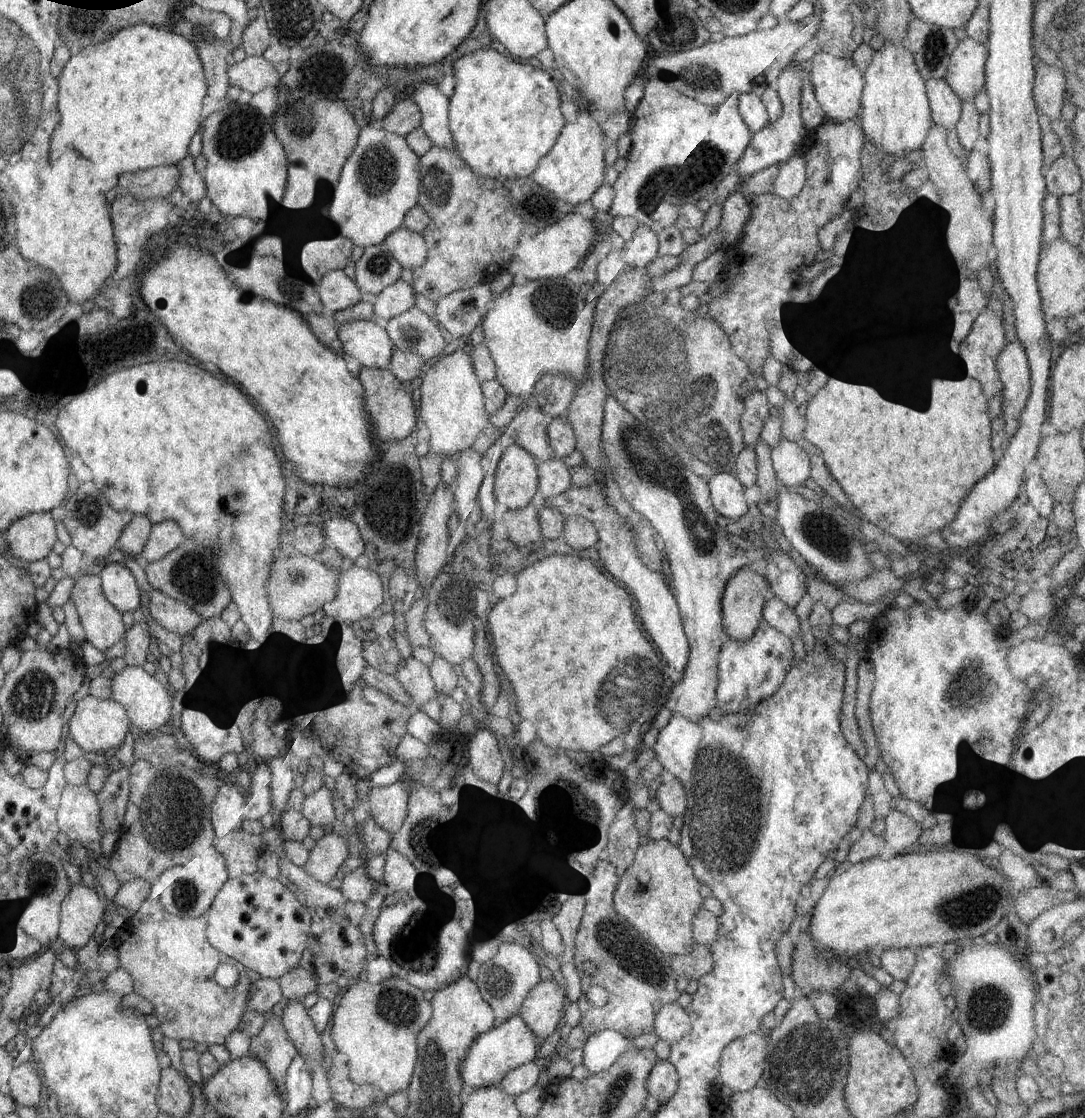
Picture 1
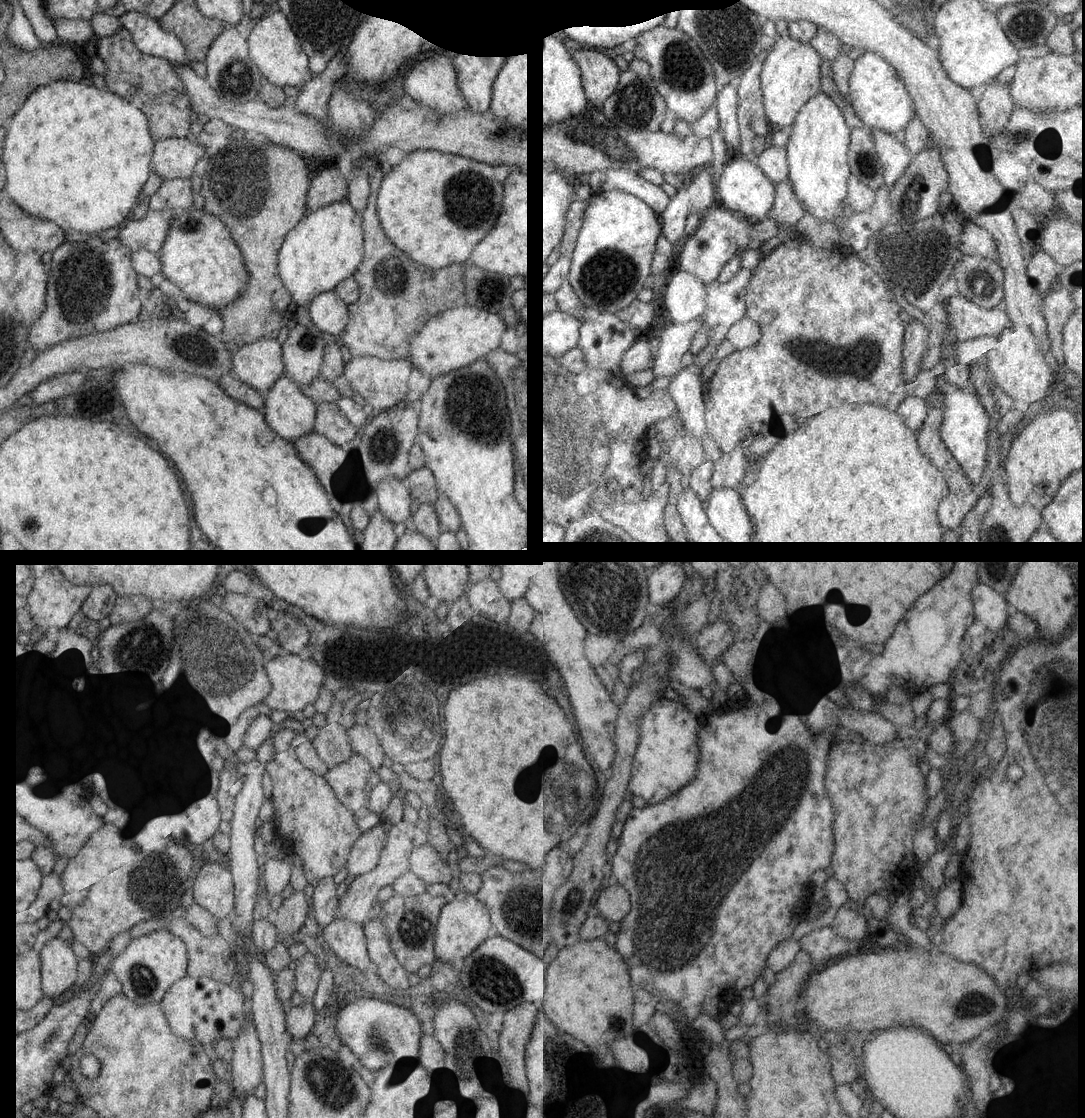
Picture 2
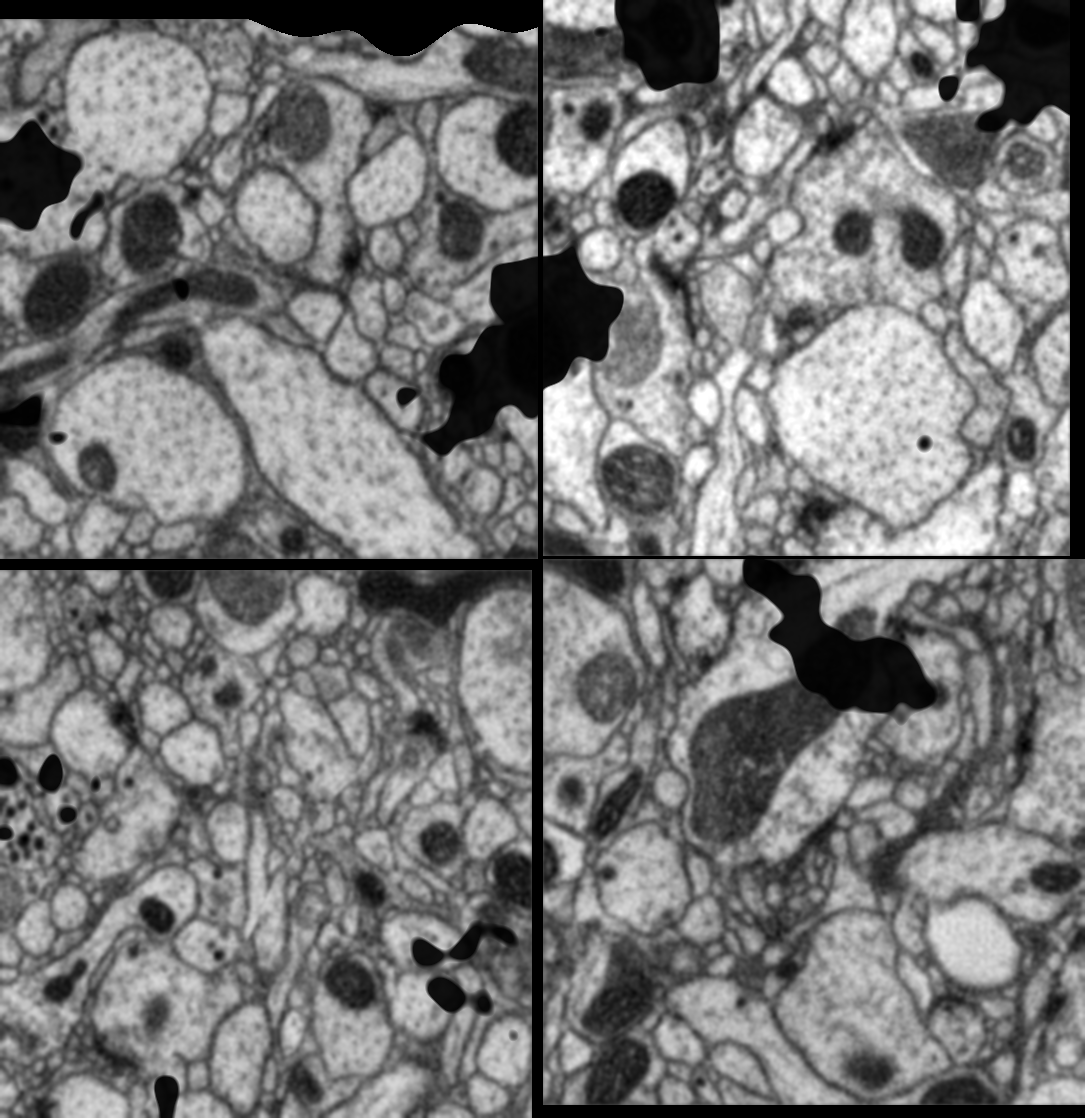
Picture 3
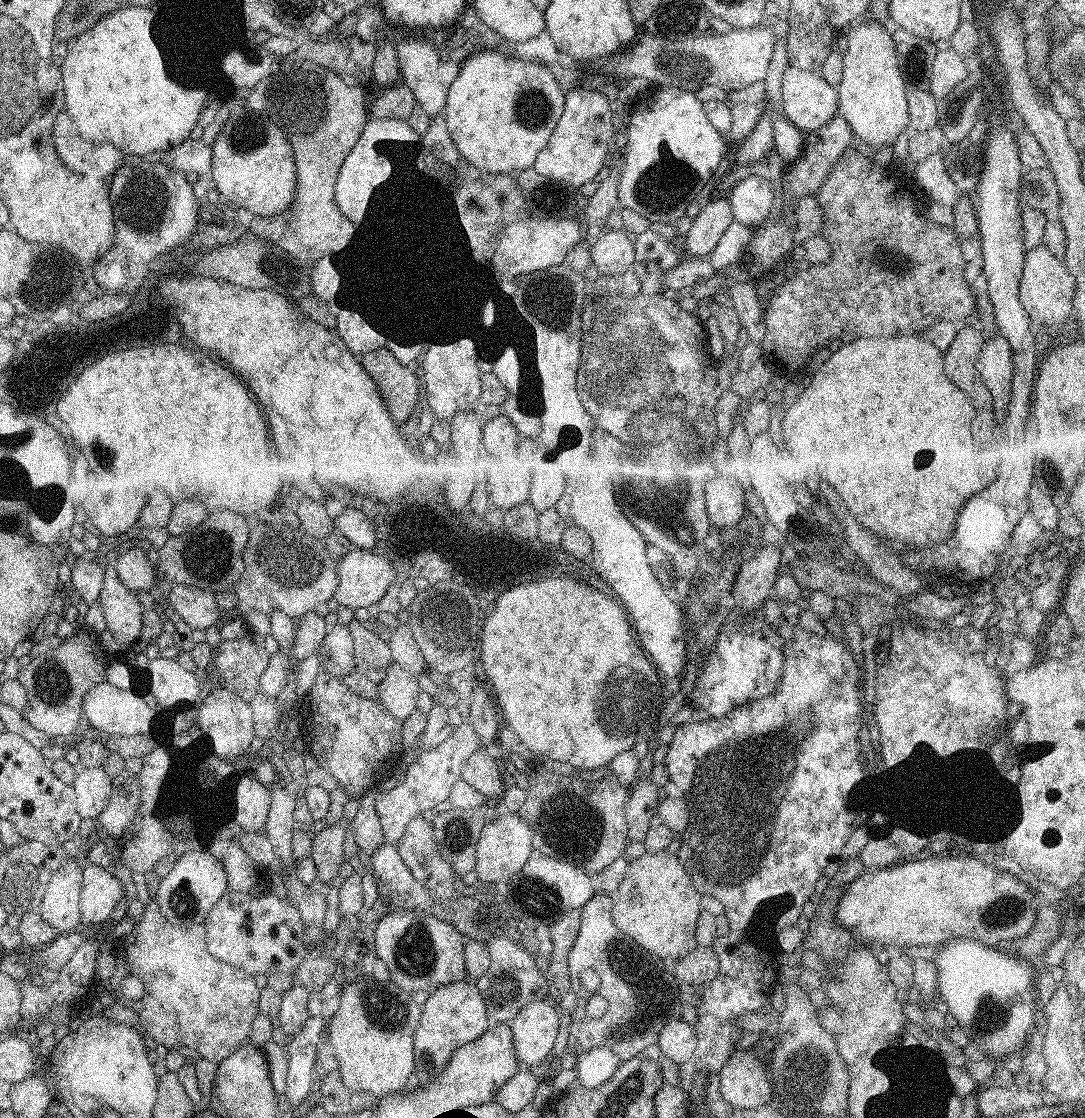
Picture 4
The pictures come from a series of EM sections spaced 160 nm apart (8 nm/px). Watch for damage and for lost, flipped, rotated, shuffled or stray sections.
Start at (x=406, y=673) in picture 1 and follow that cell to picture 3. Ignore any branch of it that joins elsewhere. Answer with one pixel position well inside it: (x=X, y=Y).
(x=351, y=712)

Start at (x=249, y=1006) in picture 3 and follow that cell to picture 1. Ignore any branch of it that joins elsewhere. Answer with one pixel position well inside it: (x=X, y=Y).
(x=245, y=1091)

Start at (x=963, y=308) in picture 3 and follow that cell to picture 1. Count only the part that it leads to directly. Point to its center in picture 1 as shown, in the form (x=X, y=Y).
(x=1014, y=370)

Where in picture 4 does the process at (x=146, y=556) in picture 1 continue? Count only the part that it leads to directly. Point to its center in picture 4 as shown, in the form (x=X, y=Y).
(x=188, y=516)

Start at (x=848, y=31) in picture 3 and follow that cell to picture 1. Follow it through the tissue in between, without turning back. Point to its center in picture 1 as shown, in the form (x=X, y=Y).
(x=896, y=116)

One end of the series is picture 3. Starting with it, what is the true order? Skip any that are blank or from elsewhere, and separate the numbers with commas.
3, 2, 4, 1

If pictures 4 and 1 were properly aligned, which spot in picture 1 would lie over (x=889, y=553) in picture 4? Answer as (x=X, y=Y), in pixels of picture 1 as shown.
(x=889, y=541)

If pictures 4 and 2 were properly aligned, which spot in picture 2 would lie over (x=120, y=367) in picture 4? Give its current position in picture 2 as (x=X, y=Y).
(x=51, y=448)

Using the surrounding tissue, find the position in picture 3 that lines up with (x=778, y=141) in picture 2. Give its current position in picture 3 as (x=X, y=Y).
(x=827, y=34)

